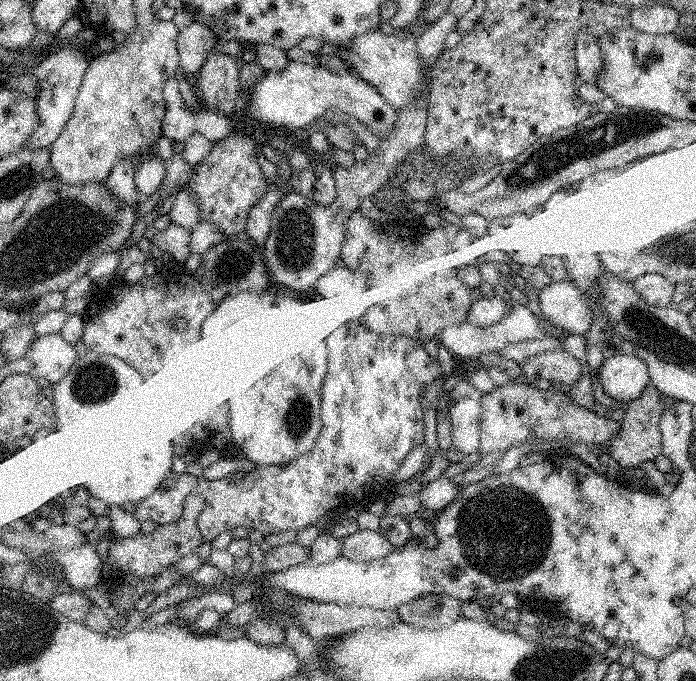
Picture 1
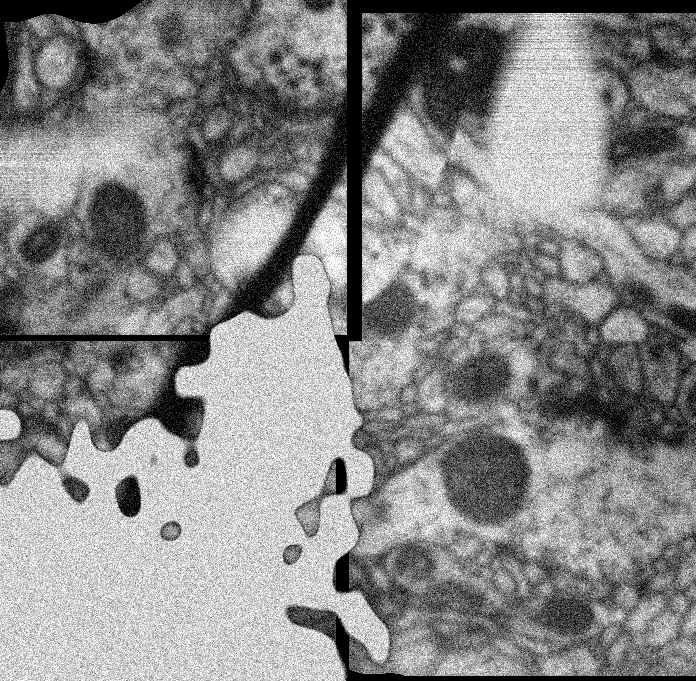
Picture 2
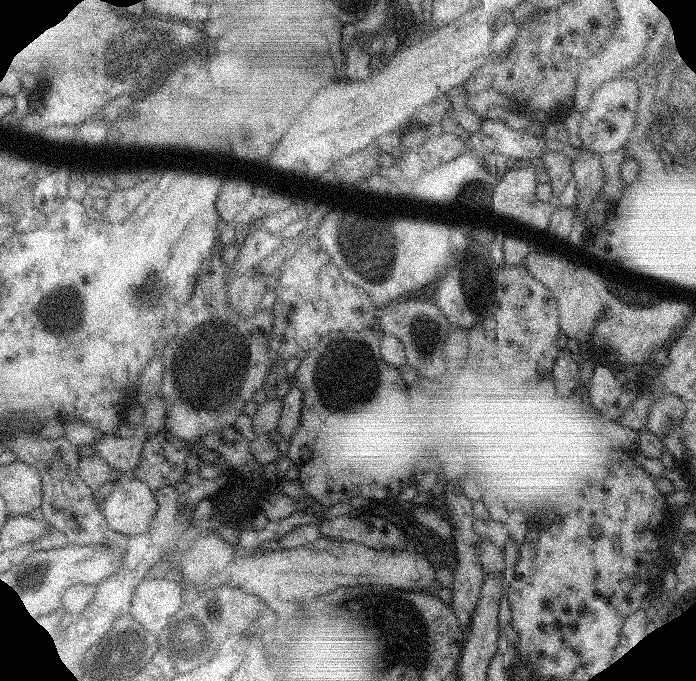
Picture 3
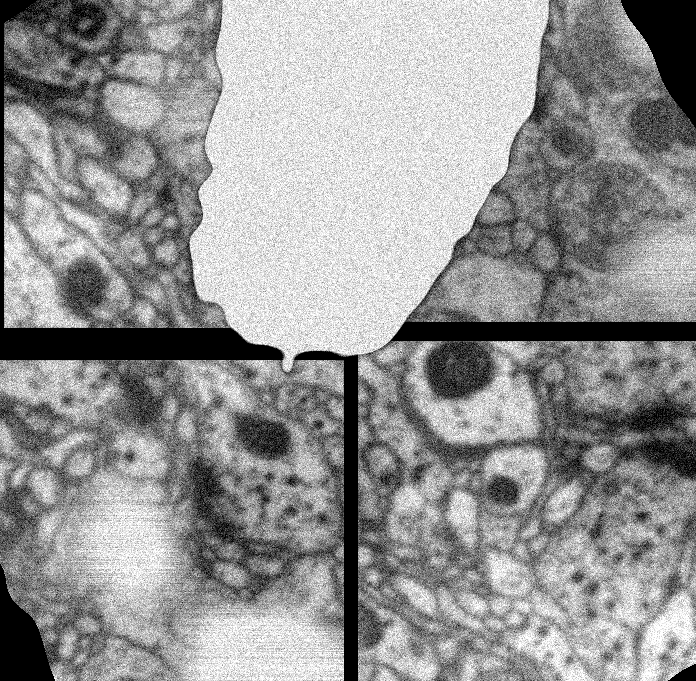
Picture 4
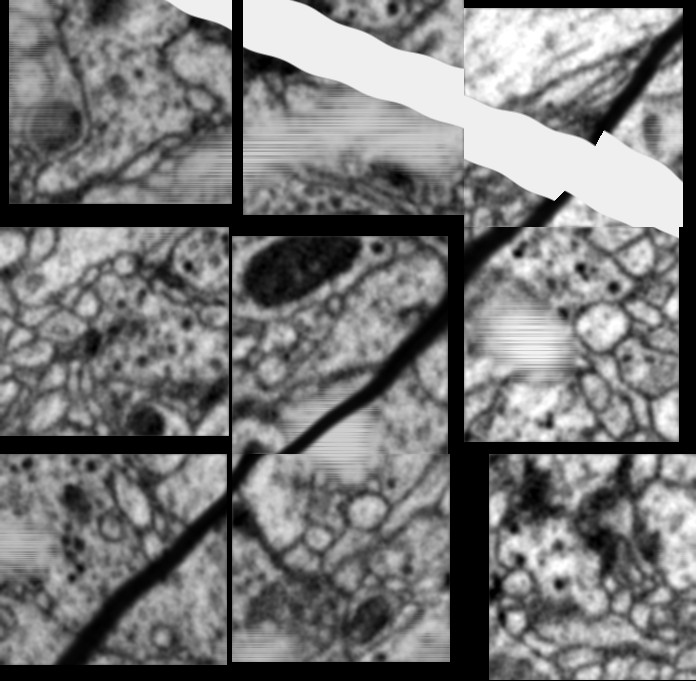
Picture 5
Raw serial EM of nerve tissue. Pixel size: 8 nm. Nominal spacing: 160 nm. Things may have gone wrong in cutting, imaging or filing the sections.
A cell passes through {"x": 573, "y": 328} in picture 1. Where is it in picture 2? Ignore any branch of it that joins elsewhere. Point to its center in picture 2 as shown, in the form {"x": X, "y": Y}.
{"x": 580, "y": 264}

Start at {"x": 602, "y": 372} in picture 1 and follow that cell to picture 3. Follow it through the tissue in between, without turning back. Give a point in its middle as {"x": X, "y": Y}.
{"x": 130, "y": 507}

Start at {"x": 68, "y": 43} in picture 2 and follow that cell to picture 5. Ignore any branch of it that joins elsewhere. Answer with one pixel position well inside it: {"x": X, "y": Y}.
{"x": 31, "y": 81}

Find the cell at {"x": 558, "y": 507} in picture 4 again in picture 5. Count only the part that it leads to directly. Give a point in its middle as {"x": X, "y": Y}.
{"x": 135, "y": 501}

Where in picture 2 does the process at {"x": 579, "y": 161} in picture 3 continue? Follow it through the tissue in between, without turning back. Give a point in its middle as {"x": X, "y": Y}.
{"x": 48, "y": 380}

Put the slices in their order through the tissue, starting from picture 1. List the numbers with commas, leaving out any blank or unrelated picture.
1, 2, 3, 4, 5

